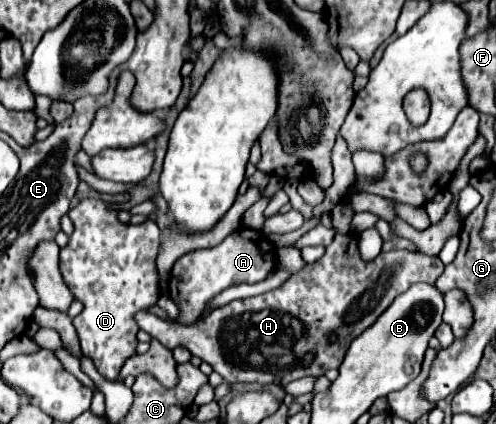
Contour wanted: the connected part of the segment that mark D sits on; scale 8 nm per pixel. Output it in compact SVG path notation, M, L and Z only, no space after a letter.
M83 199L69 211L73 221L73 233L69 235L69 243L59 251L59 269L63 271L63 281L71 287L71 295L83 303L83 311L73 319L77 329L81 351L93 359L97 371L105 379L115 379L123 363L135 353L137 347L137 323L135 313L145 311L159 299L159 275L155 267L155 257L161 241L161 231L155 221L145 221L141 225L121 223L117 219L117 211L111 209L111 203L101 199Z

